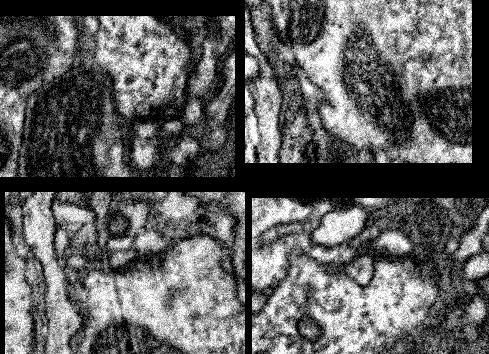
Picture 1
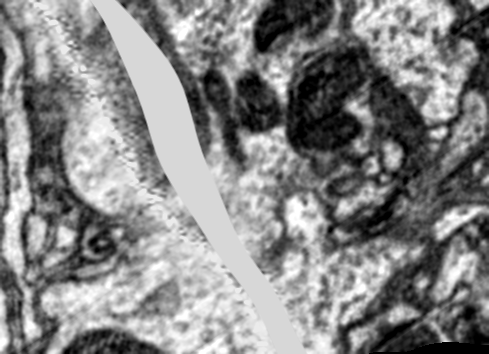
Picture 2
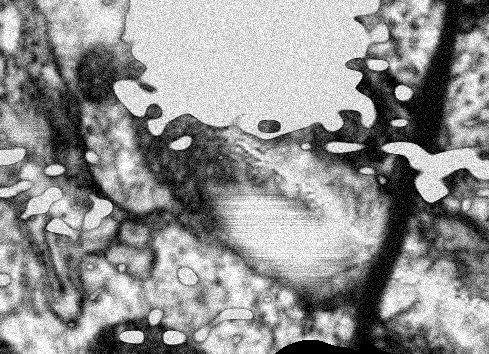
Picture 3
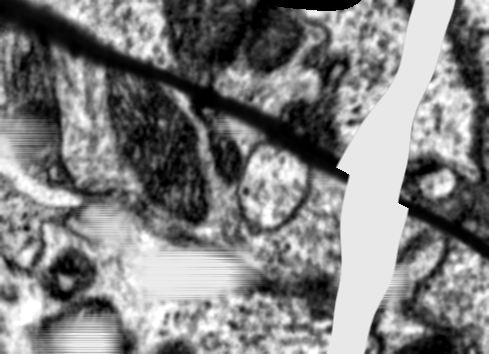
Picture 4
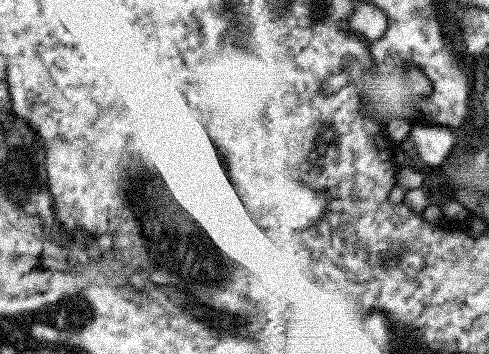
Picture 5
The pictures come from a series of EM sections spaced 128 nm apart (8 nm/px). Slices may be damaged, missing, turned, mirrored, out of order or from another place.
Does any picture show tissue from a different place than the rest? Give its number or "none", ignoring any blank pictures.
none

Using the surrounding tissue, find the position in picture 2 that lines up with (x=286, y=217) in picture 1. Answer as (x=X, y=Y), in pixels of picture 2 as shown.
(x=286, y=177)

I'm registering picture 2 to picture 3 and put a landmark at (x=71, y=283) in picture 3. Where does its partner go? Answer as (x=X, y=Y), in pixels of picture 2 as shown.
(x=28, y=305)

